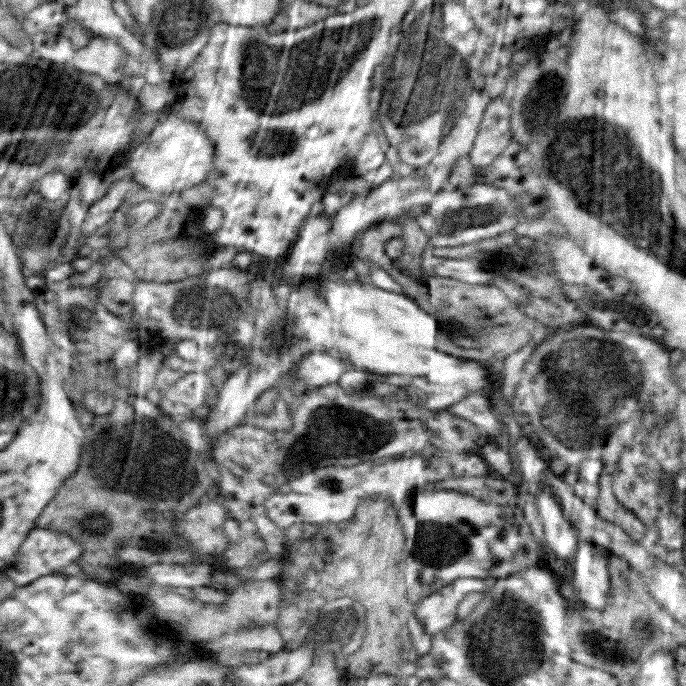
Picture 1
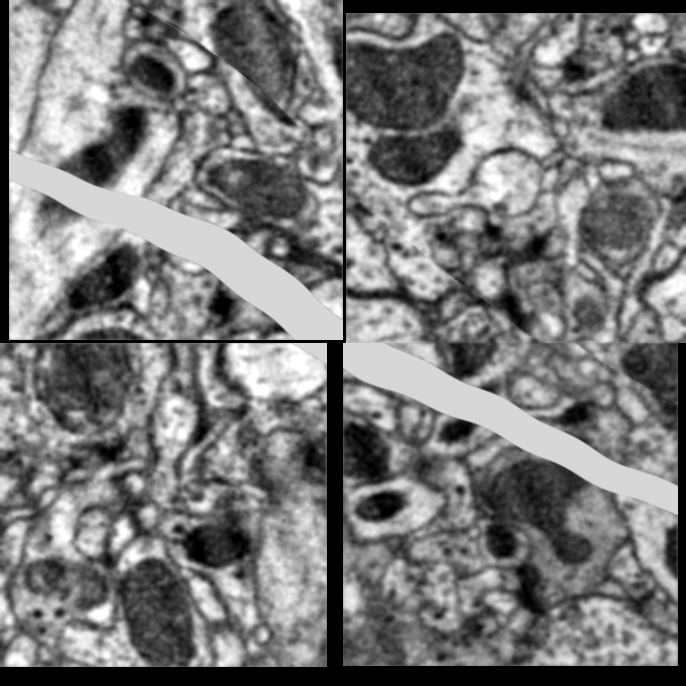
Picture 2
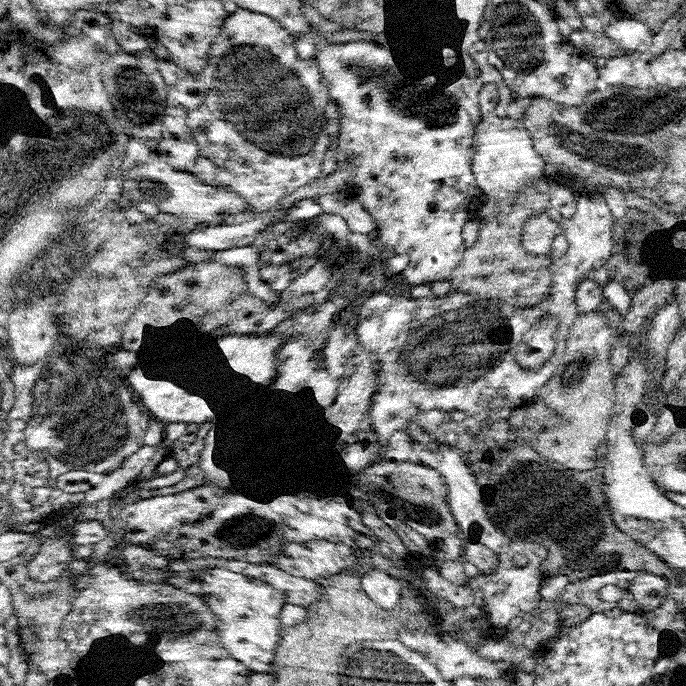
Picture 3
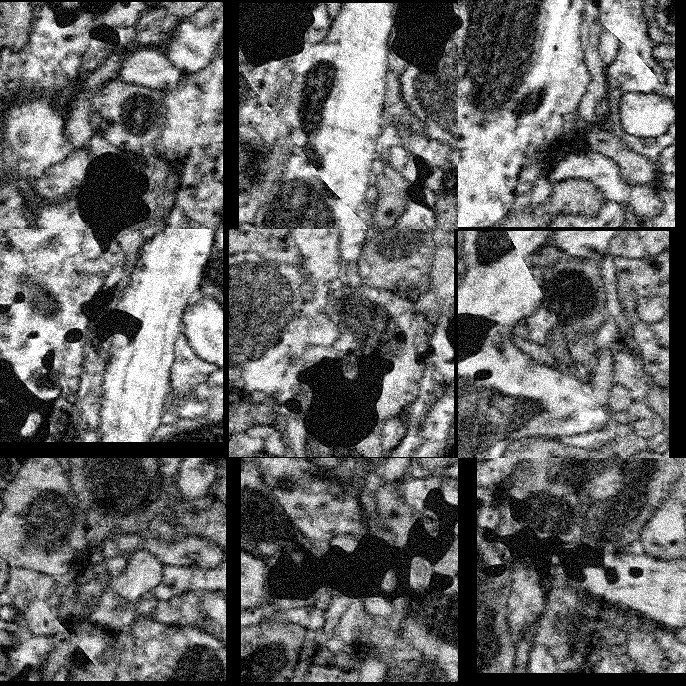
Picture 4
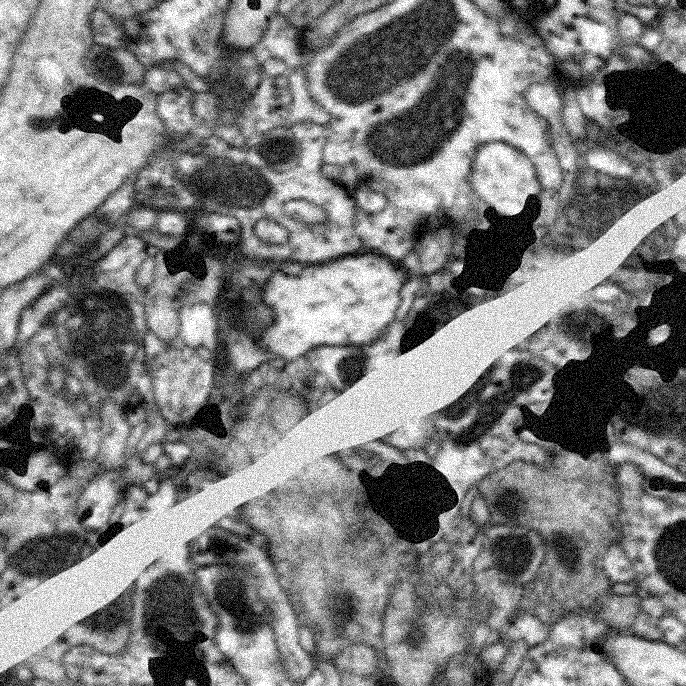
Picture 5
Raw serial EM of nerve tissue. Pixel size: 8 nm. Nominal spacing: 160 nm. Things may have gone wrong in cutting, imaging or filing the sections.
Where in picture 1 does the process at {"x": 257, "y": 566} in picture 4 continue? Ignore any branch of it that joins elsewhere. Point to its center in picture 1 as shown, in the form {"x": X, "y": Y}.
{"x": 172, "y": 157}

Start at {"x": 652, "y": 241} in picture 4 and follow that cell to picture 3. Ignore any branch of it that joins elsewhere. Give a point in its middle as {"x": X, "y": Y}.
{"x": 184, "y": 31}

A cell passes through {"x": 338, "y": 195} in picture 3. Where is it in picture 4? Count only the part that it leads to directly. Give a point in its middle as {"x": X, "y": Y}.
{"x": 49, "y": 258}

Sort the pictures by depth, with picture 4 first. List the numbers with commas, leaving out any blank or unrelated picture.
4, 3, 1, 2, 5

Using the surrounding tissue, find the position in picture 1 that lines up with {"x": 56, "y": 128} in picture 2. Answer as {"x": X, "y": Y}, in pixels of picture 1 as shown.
{"x": 651, "y": 145}

